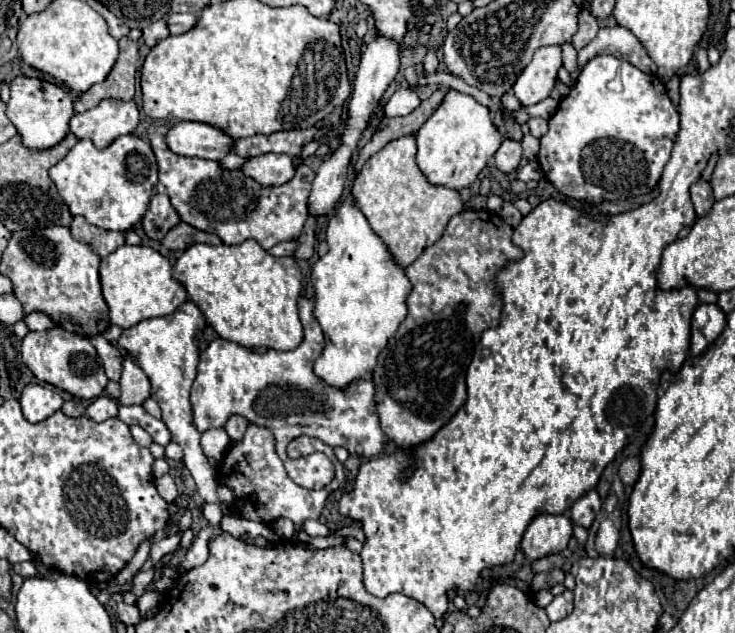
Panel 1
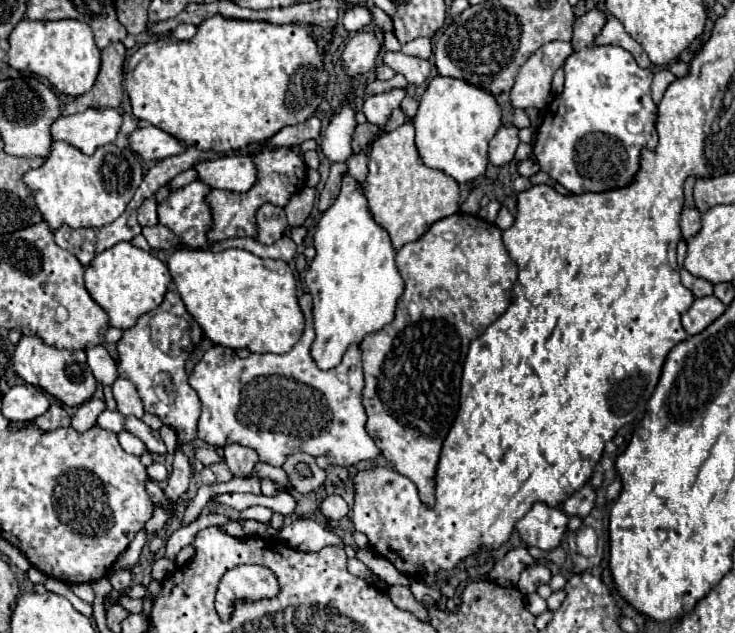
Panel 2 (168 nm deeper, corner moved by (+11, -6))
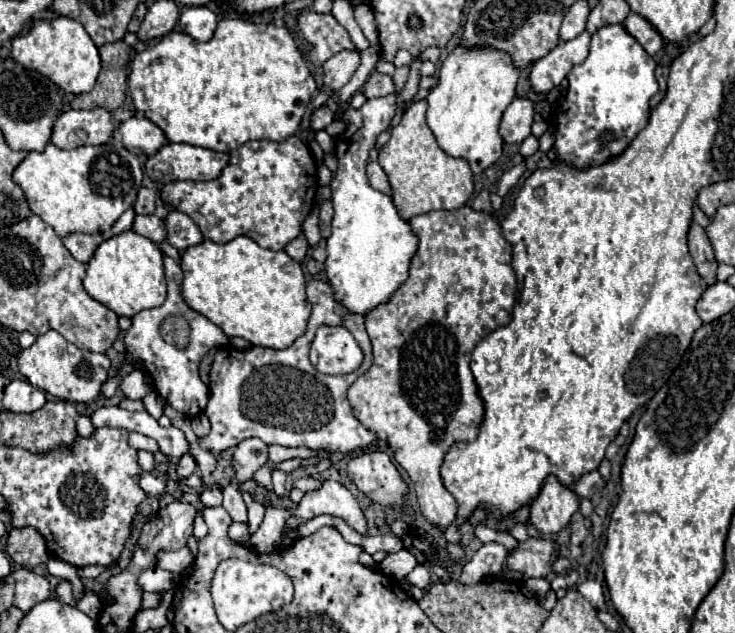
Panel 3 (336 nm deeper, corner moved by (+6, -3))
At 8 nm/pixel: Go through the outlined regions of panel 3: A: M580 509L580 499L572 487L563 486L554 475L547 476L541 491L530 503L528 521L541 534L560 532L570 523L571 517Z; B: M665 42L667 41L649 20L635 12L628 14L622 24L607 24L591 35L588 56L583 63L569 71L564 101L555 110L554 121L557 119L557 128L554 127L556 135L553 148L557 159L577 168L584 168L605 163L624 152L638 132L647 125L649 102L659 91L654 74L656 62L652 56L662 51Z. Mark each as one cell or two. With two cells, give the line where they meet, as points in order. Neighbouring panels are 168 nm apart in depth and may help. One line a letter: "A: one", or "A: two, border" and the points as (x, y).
A: one
B: two, border (622, 22), (624, 28), (652, 55)

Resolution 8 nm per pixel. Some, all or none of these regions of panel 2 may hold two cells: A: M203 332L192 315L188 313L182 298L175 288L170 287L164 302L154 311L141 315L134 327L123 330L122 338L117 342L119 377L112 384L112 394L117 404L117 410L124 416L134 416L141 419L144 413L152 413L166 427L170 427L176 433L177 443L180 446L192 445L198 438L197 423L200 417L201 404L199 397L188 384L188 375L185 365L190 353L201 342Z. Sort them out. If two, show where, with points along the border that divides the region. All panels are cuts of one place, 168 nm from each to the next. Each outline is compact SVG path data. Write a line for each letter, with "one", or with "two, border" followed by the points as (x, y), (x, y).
A: two, border (119, 377), (127, 378), (135, 386), (145, 412)

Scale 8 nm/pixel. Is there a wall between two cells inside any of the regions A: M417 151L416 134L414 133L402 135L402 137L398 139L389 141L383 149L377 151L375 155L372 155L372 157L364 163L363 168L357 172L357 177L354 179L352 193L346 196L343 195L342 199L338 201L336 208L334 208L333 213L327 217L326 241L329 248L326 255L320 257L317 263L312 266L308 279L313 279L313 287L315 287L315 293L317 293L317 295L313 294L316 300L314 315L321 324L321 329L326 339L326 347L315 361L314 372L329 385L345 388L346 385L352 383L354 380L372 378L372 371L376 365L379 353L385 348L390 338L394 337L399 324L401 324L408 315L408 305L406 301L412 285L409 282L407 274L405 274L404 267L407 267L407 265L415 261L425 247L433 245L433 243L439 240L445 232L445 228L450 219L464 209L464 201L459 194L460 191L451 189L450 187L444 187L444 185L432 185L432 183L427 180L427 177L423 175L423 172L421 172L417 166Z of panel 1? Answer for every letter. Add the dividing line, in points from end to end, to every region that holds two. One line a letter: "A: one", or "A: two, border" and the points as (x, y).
A: two, border (352, 193), (356, 205), (370, 226), (385, 243), (393, 257), (403, 267)

